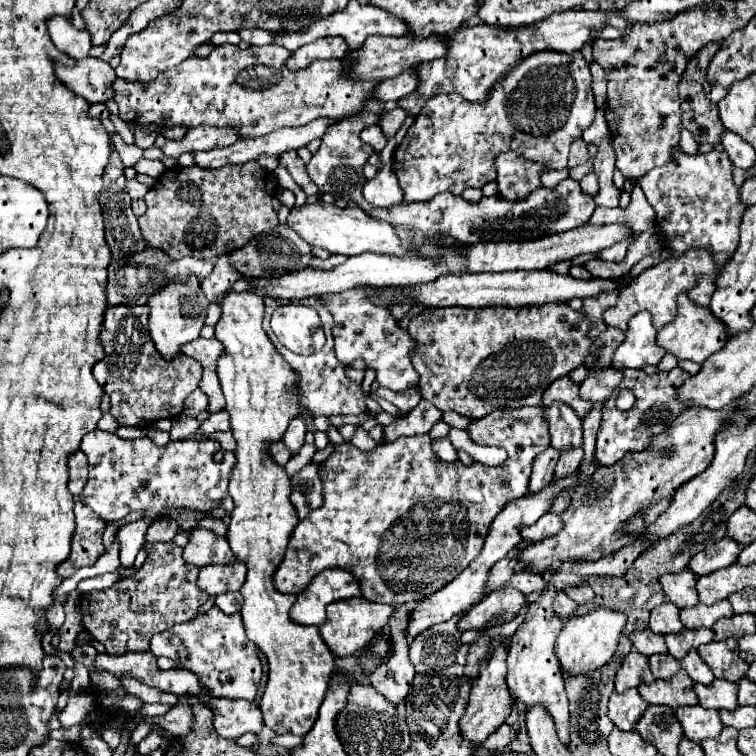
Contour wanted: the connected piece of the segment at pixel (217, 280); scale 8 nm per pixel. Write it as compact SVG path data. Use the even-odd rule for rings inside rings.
M218 258L216 266L214 266L214 272L200 282L200 288L202 288L204 296L206 296L210 302L214 302L218 296L222 296L224 292L228 292L228 290L232 288L232 284L240 278L240 274L230 266L228 260L226 260L228 266L220 264L220 260L222 260L222 258Z

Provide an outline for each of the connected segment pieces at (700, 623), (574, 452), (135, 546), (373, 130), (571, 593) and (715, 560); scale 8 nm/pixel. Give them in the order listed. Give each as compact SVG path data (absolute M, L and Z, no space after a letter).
M718 602L714 606L706 606L706 604L696 604L692 608L682 608L680 610L680 620L686 628L698 630L698 628L712 628L712 624L720 618L730 618L732 606L730 602Z
M576 446L576 448L568 448L568 450L562 450L560 452L560 460L556 464L556 478L562 478L566 474L572 474L578 464L582 462L582 456L584 456L584 450L582 446Z
M136 520L132 524L124 524L116 532L116 540L120 544L120 562L122 568L132 568L138 550L144 546L144 534L148 526L146 520Z
M372 124L372 126L366 126L362 132L360 132L360 138L374 146L374 150L382 150L386 146L386 138L382 136L382 130L380 130L380 124Z
M580 584L580 586L566 586L566 590L564 590L566 594L568 594L568 598L570 600L574 600L576 604L582 604L582 602L588 602L592 596L594 596L594 592L592 592L592 588L588 586L588 584Z
M724 536L722 540L718 540L714 544L714 548L694 554L688 562L688 570L694 572L696 576L704 576L714 570L732 566L736 562L738 554L740 554L740 544L736 540Z

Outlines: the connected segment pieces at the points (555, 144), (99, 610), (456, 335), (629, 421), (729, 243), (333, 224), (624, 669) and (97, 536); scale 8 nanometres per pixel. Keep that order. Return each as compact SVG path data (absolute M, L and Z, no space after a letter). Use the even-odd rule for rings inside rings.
M540 50L538 54L526 56L506 76L498 78L484 102L468 102L458 94L438 94L430 98L394 152L394 172L404 190L404 200L428 202L440 192L462 194L466 186L482 188L490 180L496 180L494 160L502 152L516 152L548 170L566 168L570 144L580 138L594 120L596 104L590 84L590 70L582 52L562 54Z
M172 542L146 544L144 548L148 550L148 558L132 578L120 578L110 588L94 590L90 596L84 594L80 598L84 630L88 630L112 656L148 650L154 634L170 630L174 624L188 622L210 598L206 592L198 590L198 568L186 566L182 548Z
M523 306L522 308L428 308L408 326L412 338L418 342L414 354L414 368L420 374L420 394L438 410L452 410L470 420L484 418L492 410L538 406L542 394L556 378L578 368L588 356L594 338L606 330L602 320L590 318L584 312L562 306Z
M678 366L668 370L668 372L658 370L654 374L646 374L644 370L626 368L624 370L624 382L620 384L620 388L630 388L636 396L636 404L628 412L620 412L616 408L616 402L614 402L616 394L612 394L610 400L604 402L602 422L600 422L600 430L598 430L598 438L596 438L596 448L594 448L596 464L598 466L612 466L626 452L644 450L648 446L650 436L664 432L670 426L670 422L674 422L674 418L686 410L686 406L676 398L676 394L678 394L678 388L688 378L690 378L690 374L680 370Z
M676 148L666 166L650 170L638 184L656 210L656 224L666 236L664 246L670 248L674 256L680 256L690 248L708 246L716 254L714 258L722 270L738 248L738 226L746 210L738 200L740 192L732 182L732 160L728 154L724 150L712 150L708 158L706 154L686 154Z
M322 200L306 206L298 206L290 212L288 224L298 232L302 240L306 240L310 246L324 248L332 254L344 254L344 256L356 256L362 252L380 252L380 254L390 254L390 256L404 256L410 250L404 248L402 238L398 236L396 228L390 222L378 220L368 216L362 208L358 206L346 206L338 208L334 204L326 204Z
M630 652L620 670L616 672L616 692L624 692L628 688L638 688L640 684L652 684L656 678L650 672L648 666L648 658L638 654L638 652Z
M74 508L76 514L76 530L72 540L72 552L66 562L58 568L64 578L72 576L82 566L92 566L102 554L102 534L104 534L104 520L100 520L90 508Z

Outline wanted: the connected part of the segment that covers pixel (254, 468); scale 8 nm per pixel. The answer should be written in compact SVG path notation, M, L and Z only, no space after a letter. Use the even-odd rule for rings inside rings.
M228 292L224 296L224 300L220 302L222 306L222 316L216 324L216 338L224 344L224 354L218 358L218 378L222 384L222 392L226 398L226 410L230 414L230 424L232 424L232 432L234 438L238 442L236 448L236 466L230 478L230 496L234 500L234 510L230 514L232 522L228 526L228 542L232 552L236 554L236 560L244 562L248 568L246 574L246 582L242 586L242 596L244 596L244 606L240 610L242 620L244 620L244 628L248 638L266 654L268 658L268 684L264 690L264 696L260 700L260 710L264 714L264 724L268 728L272 728L276 734L298 734L304 736L316 722L318 716L318 708L326 696L328 690L328 682L332 678L332 670L334 670L334 656L330 654L328 646L322 642L318 628L316 626L302 626L298 622L294 622L290 618L290 608L296 602L294 594L282 594L274 588L274 580L272 576L276 574L286 546L288 546L288 538L292 534L292 530L298 524L298 516L294 506L290 504L288 496L290 496L291 479L286 478L286 472L282 466L274 464L268 458L268 444L264 442L272 442L274 436L280 436L286 430L286 412L300 412L309 418L314 418L308 410L302 406L296 406L298 398L296 398L296 390L294 390L294 382L296 382L296 374L294 370L284 362L284 358L276 352L274 344L270 342L270 338L266 336L266 332L262 330L262 316L264 316L264 302L262 296L254 294L254 292Z

